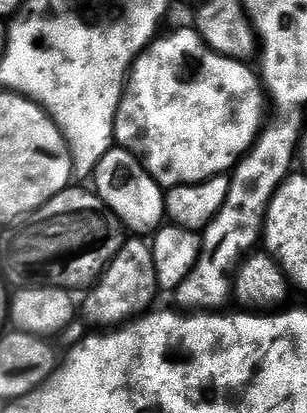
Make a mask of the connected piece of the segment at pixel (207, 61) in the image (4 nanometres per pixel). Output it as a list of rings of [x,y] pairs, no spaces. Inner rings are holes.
[[[195,29],[156,38],[131,69],[115,118],[115,143],[138,155],[144,169],[164,189],[200,183],[230,172],[250,151],[265,123],[265,88],[260,76],[247,66],[246,62],[218,55]]]

